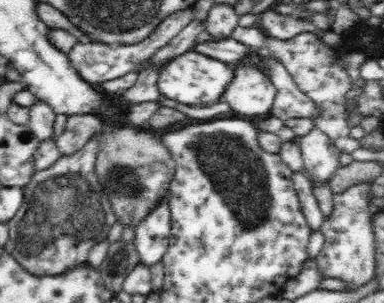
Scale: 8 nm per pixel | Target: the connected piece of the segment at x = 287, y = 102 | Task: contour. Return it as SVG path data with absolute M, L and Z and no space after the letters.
M262 56L261 67L265 71L274 87L277 89L276 101L272 103L271 115L275 115L283 122L294 117L313 119L318 110L315 103L299 90L294 78L287 72L284 64L276 58Z

